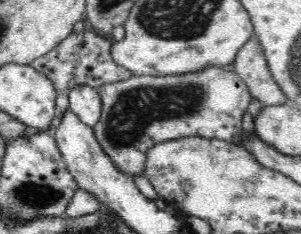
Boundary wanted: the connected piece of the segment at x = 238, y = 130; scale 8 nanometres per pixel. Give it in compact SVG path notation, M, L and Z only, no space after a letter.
M206 65L200 72L166 74L166 76L134 74L128 80L110 82L97 90L102 101L102 114L98 118L98 124L94 124L91 130L94 131L94 136L98 139L103 152L110 162L114 163L115 170L122 171L127 178L142 176L146 153L162 141L200 136L239 144L242 136L242 116L253 99L252 93L238 73L221 68L221 65Z

